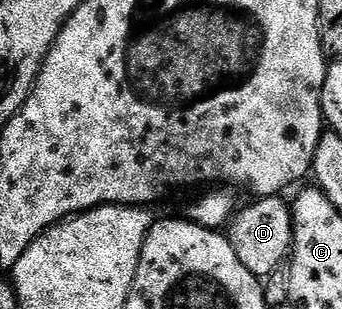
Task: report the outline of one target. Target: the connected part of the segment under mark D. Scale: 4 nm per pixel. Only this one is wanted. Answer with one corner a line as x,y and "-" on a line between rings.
281,195
251,199
247,208
239,207
235,211
224,232
232,250
236,250
236,258
259,278
279,271
287,263
294,246
294,214
291,205
282,199

